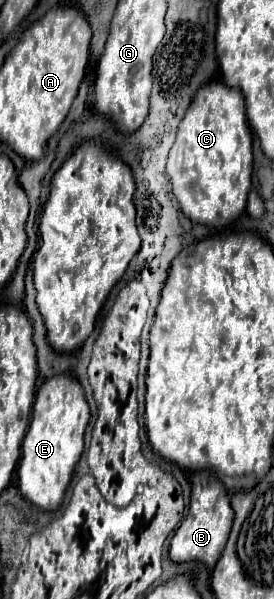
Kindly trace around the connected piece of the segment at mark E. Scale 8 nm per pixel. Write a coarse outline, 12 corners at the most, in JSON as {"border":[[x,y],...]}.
{"border":[[48,378],[18,464],[20,494],[56,510],[84,450],[90,408]]}

